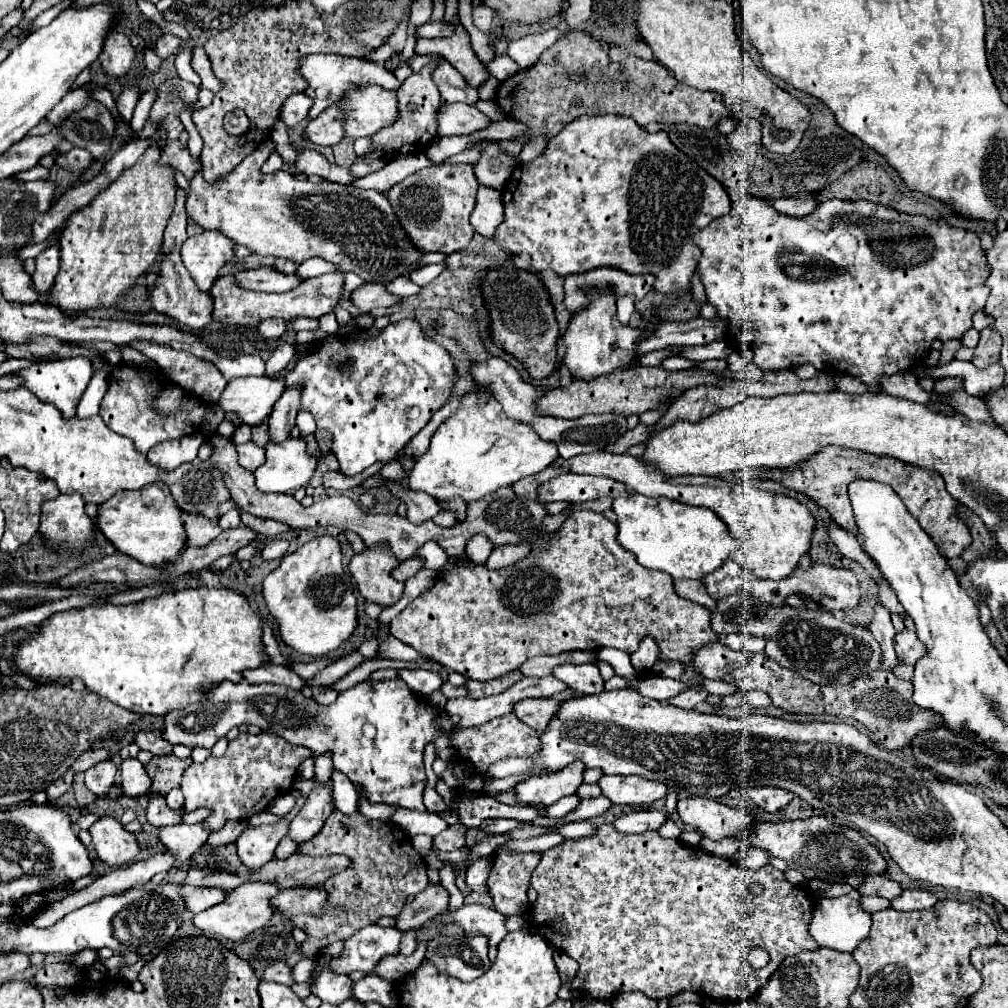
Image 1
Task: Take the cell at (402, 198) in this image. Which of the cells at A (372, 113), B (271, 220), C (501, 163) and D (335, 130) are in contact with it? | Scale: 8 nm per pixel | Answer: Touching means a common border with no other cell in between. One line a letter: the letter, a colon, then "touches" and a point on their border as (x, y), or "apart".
A: apart
B: touches (400, 224)
C: touches (475, 174)
D: apart

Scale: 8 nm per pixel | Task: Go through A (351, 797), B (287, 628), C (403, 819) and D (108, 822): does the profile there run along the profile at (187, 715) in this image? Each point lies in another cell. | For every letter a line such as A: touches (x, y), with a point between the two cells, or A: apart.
A: touches (346, 776)
B: apart
C: touches (411, 810)
D: apart

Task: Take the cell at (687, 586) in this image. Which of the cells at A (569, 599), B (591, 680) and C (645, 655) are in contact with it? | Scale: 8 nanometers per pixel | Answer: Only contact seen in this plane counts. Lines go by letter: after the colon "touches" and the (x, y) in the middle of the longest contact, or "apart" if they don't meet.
A: touches (689, 599)
B: apart
C: apart

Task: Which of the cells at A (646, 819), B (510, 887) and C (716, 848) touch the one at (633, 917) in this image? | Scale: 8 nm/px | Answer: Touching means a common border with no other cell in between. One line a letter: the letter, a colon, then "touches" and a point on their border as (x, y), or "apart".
A: touches (632, 834)
B: touches (533, 871)
C: touches (713, 854)

